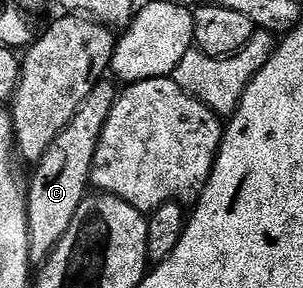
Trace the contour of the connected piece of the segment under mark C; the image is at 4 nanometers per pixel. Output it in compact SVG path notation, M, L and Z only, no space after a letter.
M104 79L89 91L89 99L81 103L77 115L67 124L65 131L53 141L49 151L34 166L35 174L30 174L27 186L27 222L29 223L29 259L32 266L42 267L49 255L61 243L65 231L73 223L73 215L77 215L77 207L81 207L83 198L88 196L92 188L91 172L93 159L97 155L97 143L101 139L101 131L105 131L105 123L109 119L109 111L113 111L117 89Z

